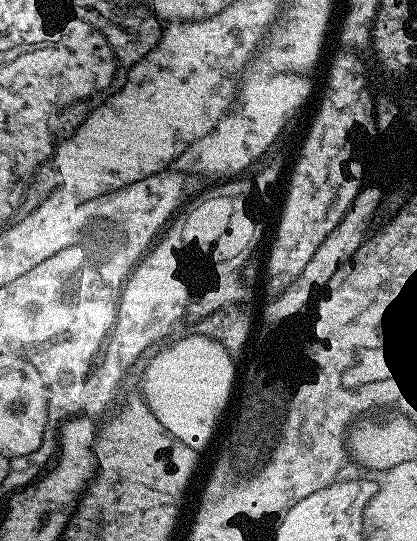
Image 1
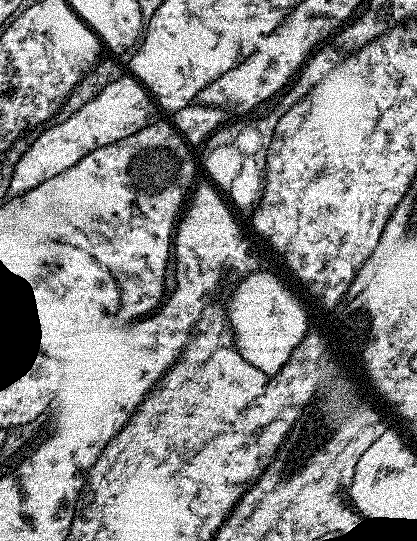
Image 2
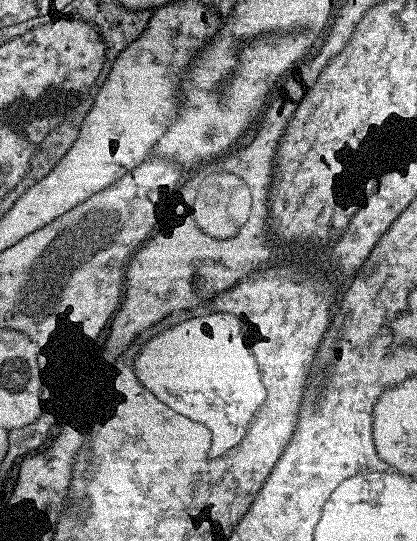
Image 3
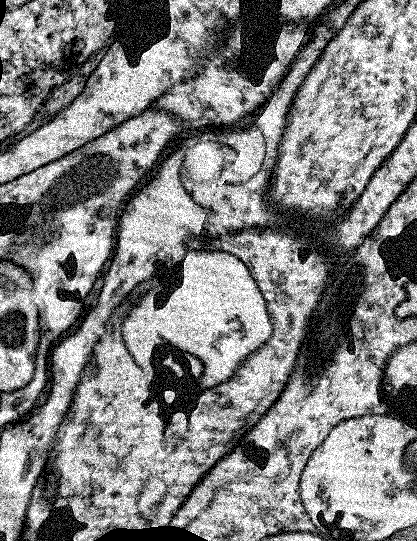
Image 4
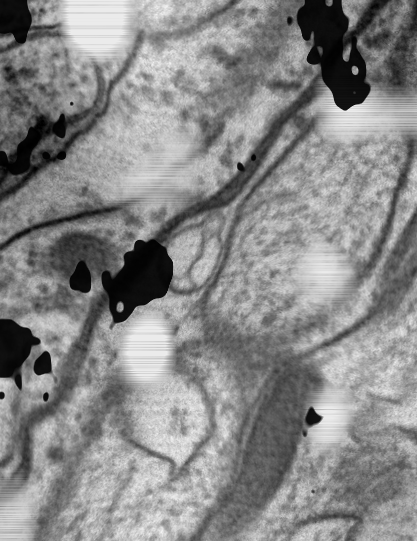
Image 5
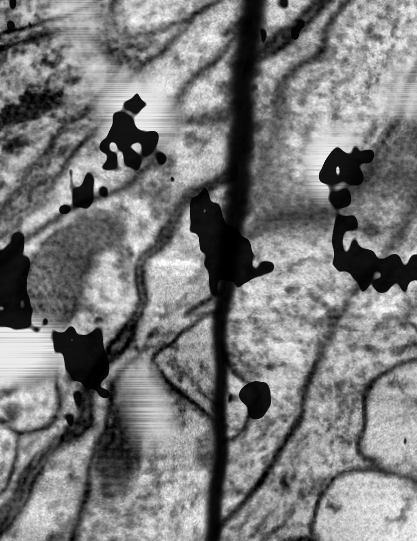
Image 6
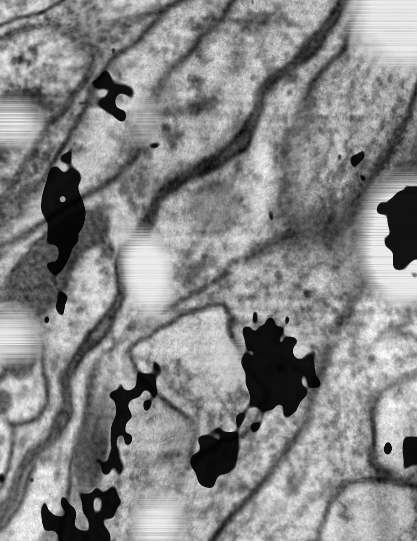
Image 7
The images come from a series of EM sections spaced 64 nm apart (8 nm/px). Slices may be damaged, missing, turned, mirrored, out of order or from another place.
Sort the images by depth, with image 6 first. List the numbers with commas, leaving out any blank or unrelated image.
6, 7, 3, 4, 1, 5, 2

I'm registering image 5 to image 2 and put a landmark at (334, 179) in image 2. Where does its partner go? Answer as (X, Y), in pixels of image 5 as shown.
(284, 251)

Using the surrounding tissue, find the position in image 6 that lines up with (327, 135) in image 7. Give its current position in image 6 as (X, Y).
(302, 132)

